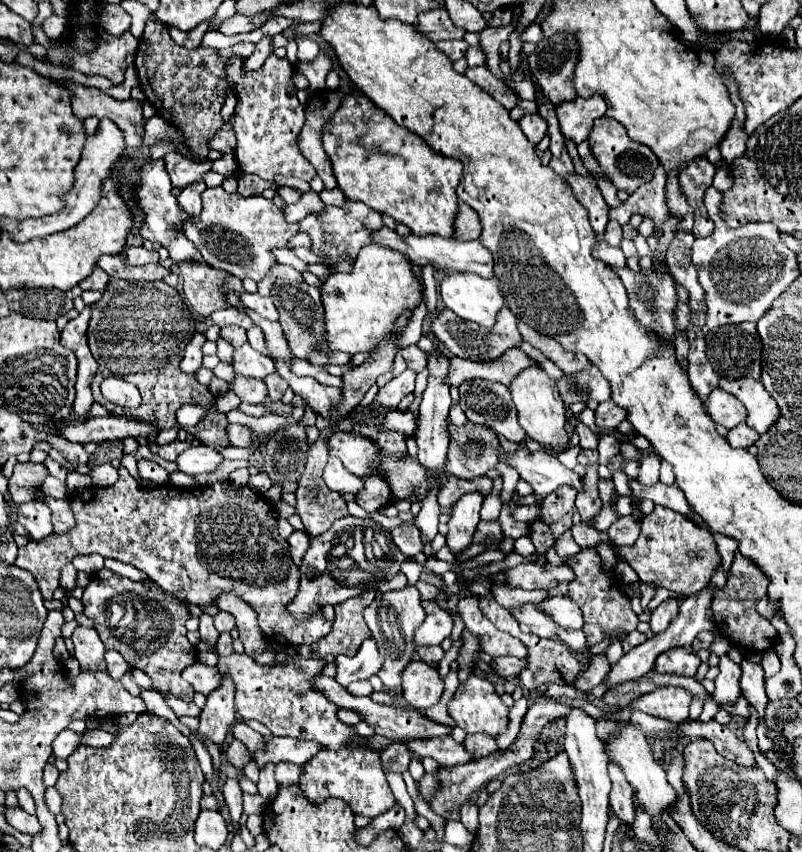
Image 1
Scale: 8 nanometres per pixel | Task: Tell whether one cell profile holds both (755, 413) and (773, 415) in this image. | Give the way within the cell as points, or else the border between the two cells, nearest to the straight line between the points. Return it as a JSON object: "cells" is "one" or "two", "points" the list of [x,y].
{"cells":"one","points":[[764,413]]}

